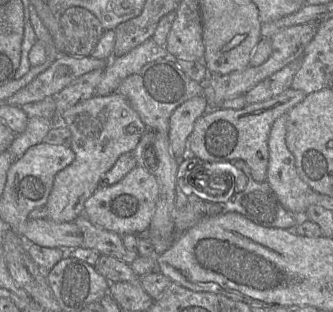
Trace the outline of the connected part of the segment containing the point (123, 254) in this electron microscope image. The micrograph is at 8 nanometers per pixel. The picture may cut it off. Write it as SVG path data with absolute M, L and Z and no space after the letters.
M85 214L79 215L74 223L82 232L83 247L91 248L100 255L113 256L129 265L138 256L127 251L121 235L94 225Z

